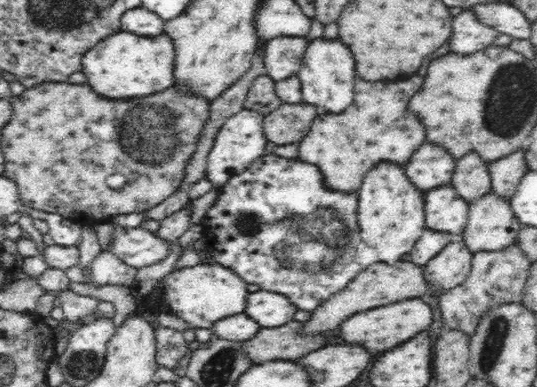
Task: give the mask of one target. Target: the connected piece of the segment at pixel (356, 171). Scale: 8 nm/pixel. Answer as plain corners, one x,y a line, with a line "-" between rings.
410,76
394,82
366,82
356,78
354,102
342,114
320,114
306,138
300,142
297,158
322,170
323,180
330,190
356,192
364,174
380,160
406,164
426,140
422,122
408,110
410,98
422,88
422,76

